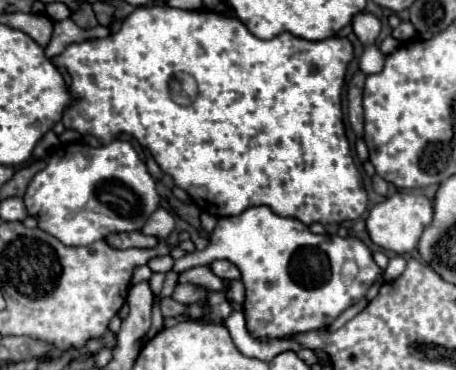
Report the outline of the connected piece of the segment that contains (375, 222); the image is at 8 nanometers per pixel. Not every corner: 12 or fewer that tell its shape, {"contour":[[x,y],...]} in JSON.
{"contour":[[397,192],[371,208],[367,234],[405,254],[431,224],[429,198]]}

